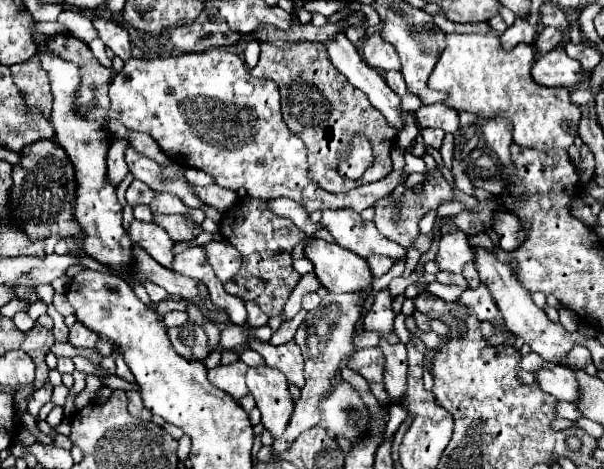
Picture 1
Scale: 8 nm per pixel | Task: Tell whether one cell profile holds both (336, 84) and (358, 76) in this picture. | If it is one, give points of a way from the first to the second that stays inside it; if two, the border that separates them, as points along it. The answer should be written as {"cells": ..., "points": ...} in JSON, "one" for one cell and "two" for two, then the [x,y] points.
{"cells":"two","points":[[324,47],[334,67],[340,73],[343,73],[343,76],[346,76],[347,80],[355,88],[361,89],[366,93],[370,103],[378,111]]}

